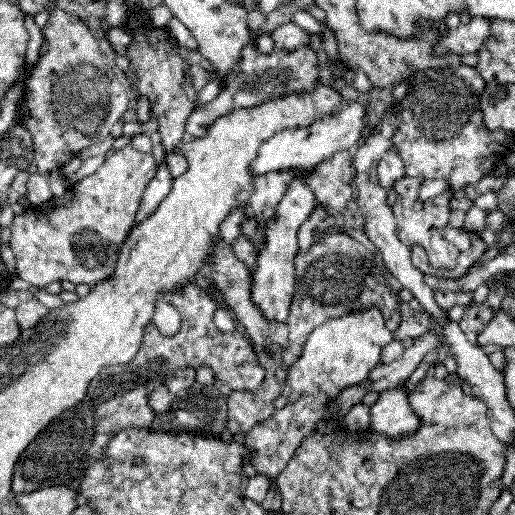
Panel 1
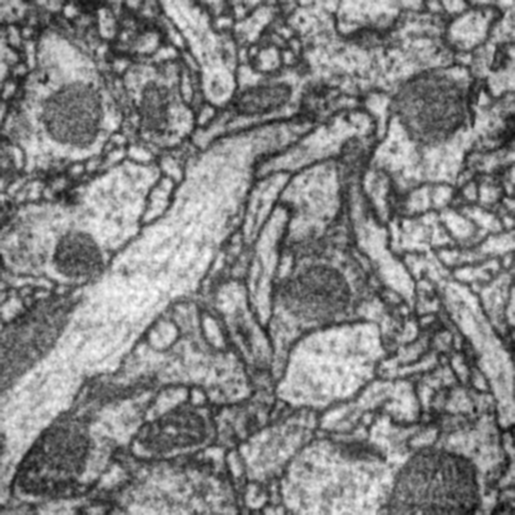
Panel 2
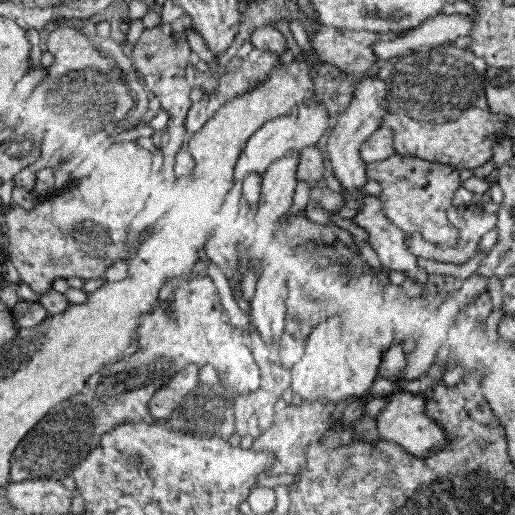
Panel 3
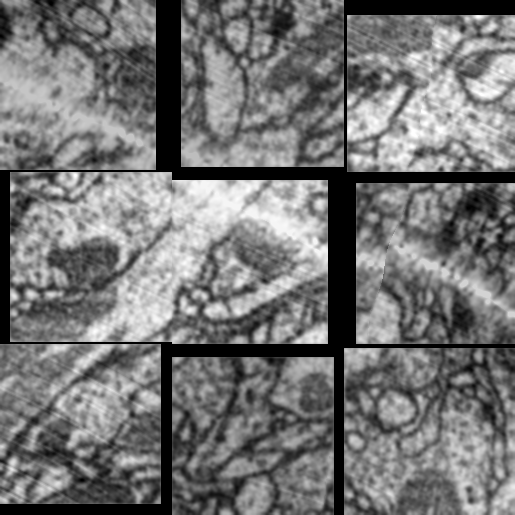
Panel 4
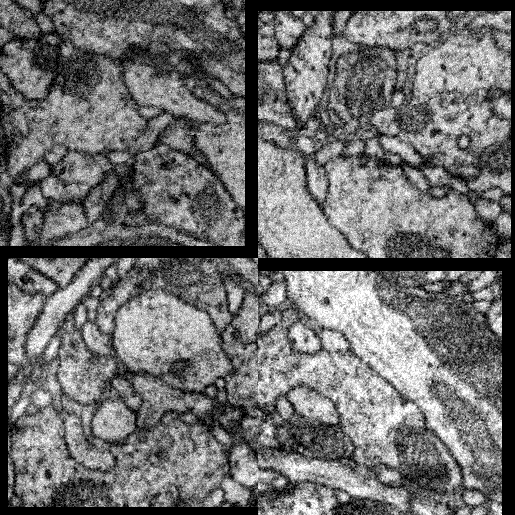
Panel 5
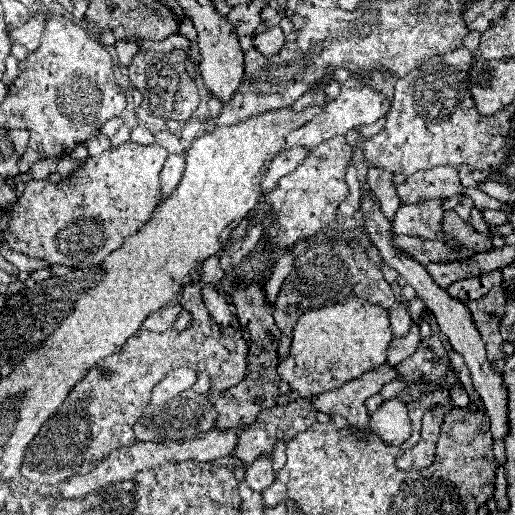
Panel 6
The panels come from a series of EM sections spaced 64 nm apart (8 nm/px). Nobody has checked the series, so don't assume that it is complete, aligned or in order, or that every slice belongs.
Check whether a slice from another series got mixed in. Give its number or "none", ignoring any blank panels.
none

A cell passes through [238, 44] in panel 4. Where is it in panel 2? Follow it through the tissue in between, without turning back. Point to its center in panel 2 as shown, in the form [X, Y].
[247, 33]

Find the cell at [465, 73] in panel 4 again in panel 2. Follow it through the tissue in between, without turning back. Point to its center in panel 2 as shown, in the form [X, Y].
[506, 68]

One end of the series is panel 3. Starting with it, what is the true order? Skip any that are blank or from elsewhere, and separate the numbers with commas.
3, 1, 2, 6, 5, 4

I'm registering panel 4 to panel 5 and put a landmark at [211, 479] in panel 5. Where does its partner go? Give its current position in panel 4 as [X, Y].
[295, 505]

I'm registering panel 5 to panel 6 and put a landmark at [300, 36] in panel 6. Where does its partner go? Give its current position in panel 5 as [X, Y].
[218, 19]

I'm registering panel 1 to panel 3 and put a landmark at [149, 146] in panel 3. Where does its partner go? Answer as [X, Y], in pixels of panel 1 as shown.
[147, 151]

